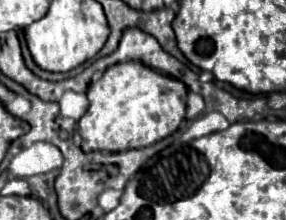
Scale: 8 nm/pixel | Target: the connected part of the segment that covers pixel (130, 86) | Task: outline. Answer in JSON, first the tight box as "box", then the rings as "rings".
{"box":[78,61,188,151],"rings":[[[140,61],[108,67],[100,81],[88,87],[90,107],[78,121],[84,151],[142,149],[172,135],[186,115],[188,89],[182,81],[166,77]]]}

